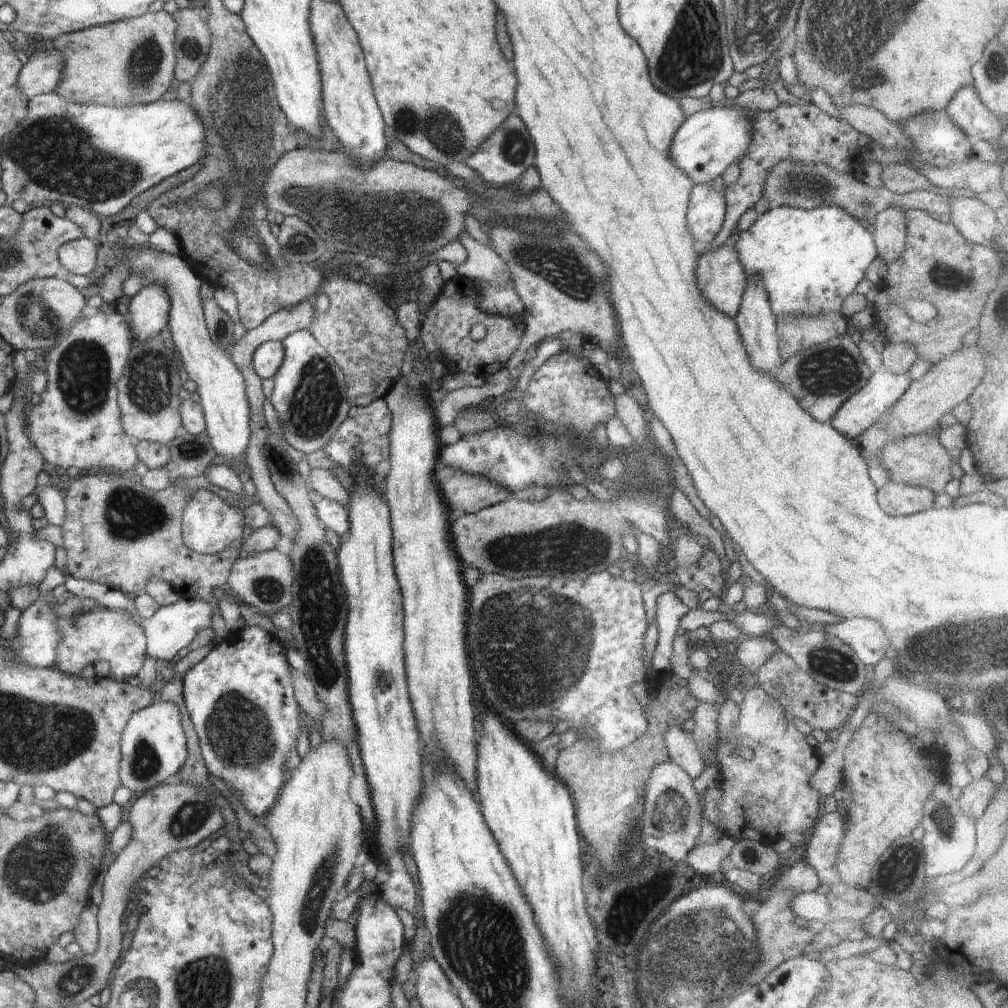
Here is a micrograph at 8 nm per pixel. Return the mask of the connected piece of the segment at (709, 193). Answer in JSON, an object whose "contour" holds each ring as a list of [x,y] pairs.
{"contour":[[[698,183],[692,187],[687,204],[686,226],[690,231],[695,249],[707,248],[721,229],[726,214],[725,190],[713,188],[707,183]]]}

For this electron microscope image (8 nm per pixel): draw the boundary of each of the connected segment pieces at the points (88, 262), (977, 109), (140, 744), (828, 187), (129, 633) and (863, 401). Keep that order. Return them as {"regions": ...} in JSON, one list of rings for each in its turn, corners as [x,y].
{"regions":[[[[83,236],[60,248],[61,266],[73,275],[88,276],[96,268],[96,242]]],[[[964,85],[957,90],[945,112],[950,120],[974,142],[977,140],[996,142],[996,138],[1000,137],[1004,128],[1002,121],[981,103],[973,86]]],[[[156,698],[152,705],[136,712],[122,735],[121,752],[124,754],[120,764],[121,784],[133,794],[146,792],[174,776],[185,764],[188,754],[187,738],[177,706]]],[[[786,159],[775,164],[764,181],[763,196],[768,202],[778,207],[810,210],[820,207],[838,207],[848,214],[866,222],[868,210],[876,215],[888,207],[898,207],[905,213],[909,209],[920,209],[929,213],[936,212],[947,218],[949,214],[949,198],[936,194],[935,190],[912,191],[906,194],[890,192],[885,186],[870,187],[850,173],[838,172],[824,163],[805,163],[801,160]]],[[[96,604],[94,612],[72,619],[59,618],[57,628],[60,640],[57,646],[57,659],[52,666],[57,671],[80,676],[86,666],[108,663],[109,678],[113,681],[138,680],[138,676],[142,676],[142,668],[146,668],[148,637],[145,628],[126,612],[112,611],[108,607]]],[[[885,368],[875,370],[871,373],[868,382],[855,392],[834,413],[829,424],[832,425],[842,436],[845,436],[852,444],[856,445],[856,438],[868,430],[873,424],[878,424],[881,418],[890,412],[890,409],[899,401],[912,382],[909,372],[895,375]]]]}

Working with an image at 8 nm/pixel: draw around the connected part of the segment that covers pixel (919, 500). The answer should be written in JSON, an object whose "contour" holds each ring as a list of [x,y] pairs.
{"contour":[[[889,481],[878,489],[878,504],[886,514],[916,514],[935,506],[935,493],[929,488]]]}

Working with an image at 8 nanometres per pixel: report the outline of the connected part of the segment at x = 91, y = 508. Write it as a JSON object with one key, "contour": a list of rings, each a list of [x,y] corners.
{"contour":[[[114,472],[81,473],[64,493],[66,514],[60,527],[64,539],[62,547],[67,552],[65,567],[68,576],[76,580],[92,580],[96,584],[121,590],[131,597],[142,593],[150,579],[160,577],[163,581],[170,583],[175,592],[185,599],[211,602],[215,606],[212,624],[215,634],[213,636],[214,645],[228,635],[226,623],[219,614],[217,591],[227,589],[229,570],[240,556],[242,541],[234,542],[213,555],[190,550],[182,540],[181,518],[185,504],[192,495],[187,490],[180,490],[176,483],[168,485],[160,492],[154,492],[146,488],[133,475],[120,476]]]}

